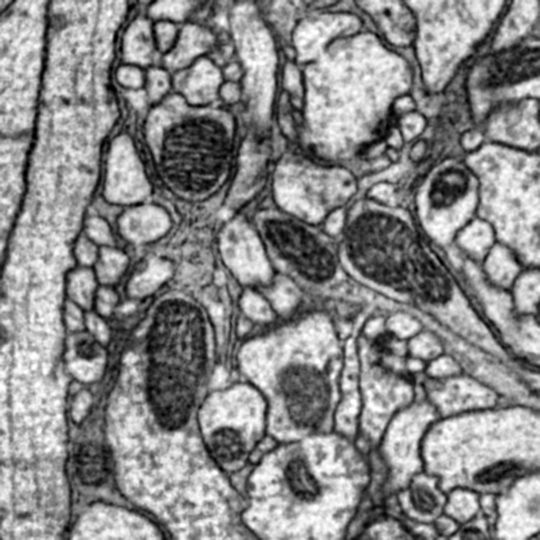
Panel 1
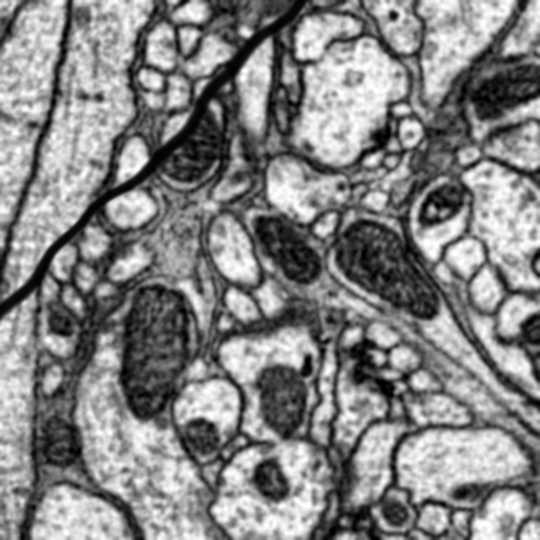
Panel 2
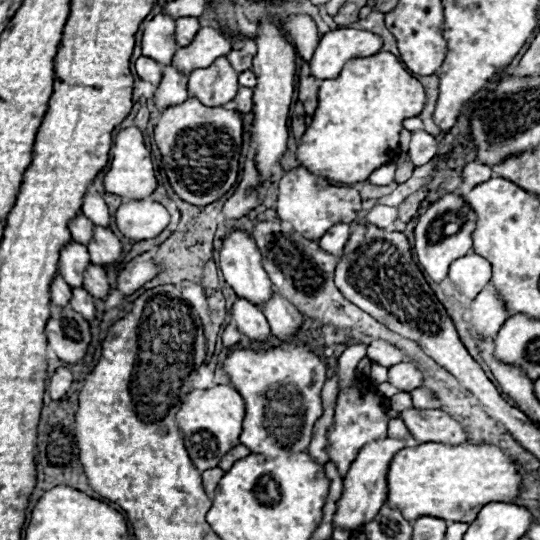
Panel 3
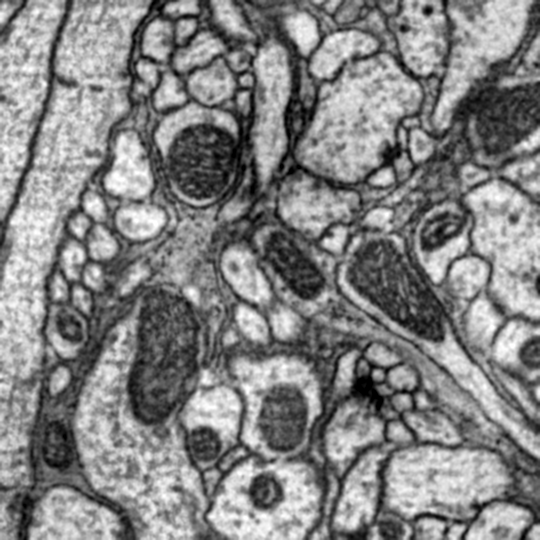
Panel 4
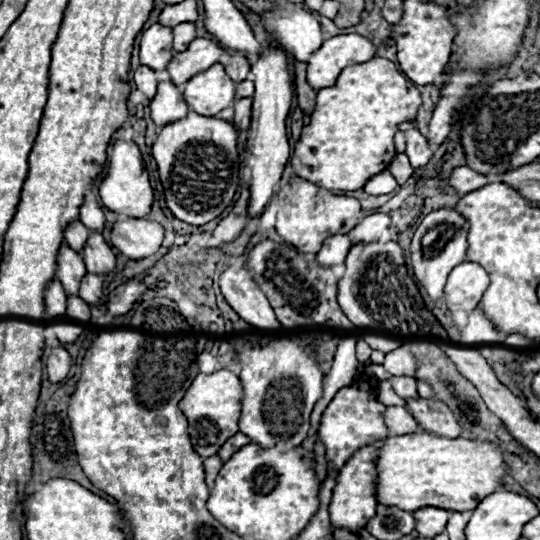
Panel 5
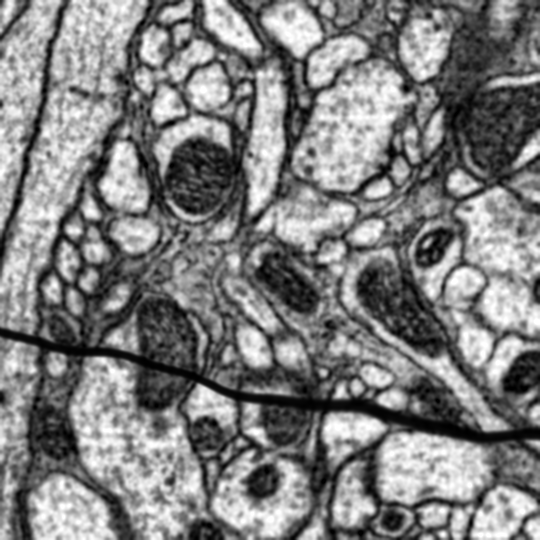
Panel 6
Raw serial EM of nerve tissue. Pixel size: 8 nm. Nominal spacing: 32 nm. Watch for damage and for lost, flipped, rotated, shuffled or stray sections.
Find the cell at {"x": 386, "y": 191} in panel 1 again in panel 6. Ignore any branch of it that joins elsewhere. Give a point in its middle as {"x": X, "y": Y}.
{"x": 366, "y": 235}

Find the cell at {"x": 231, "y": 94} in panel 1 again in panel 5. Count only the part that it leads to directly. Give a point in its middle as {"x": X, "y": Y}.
{"x": 243, "y": 107}

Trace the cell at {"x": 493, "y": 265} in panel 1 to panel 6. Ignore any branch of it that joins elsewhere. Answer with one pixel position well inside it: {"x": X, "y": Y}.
{"x": 475, "y": 342}

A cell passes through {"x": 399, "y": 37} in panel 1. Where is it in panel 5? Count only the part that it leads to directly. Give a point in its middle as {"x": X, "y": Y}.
{"x": 425, "y": 38}

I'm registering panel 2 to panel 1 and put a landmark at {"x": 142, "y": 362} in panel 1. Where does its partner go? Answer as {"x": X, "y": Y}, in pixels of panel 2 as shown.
{"x": 119, "y": 345}

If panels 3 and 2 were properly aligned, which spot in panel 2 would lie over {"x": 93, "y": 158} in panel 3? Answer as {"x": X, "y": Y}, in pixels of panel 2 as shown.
{"x": 96, "y": 168}

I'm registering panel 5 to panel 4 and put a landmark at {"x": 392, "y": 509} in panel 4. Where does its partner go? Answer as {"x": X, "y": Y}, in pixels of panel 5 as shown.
{"x": 393, "y": 499}

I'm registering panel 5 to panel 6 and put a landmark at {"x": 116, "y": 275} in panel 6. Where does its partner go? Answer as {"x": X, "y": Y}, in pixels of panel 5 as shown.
{"x": 117, "y": 280}

